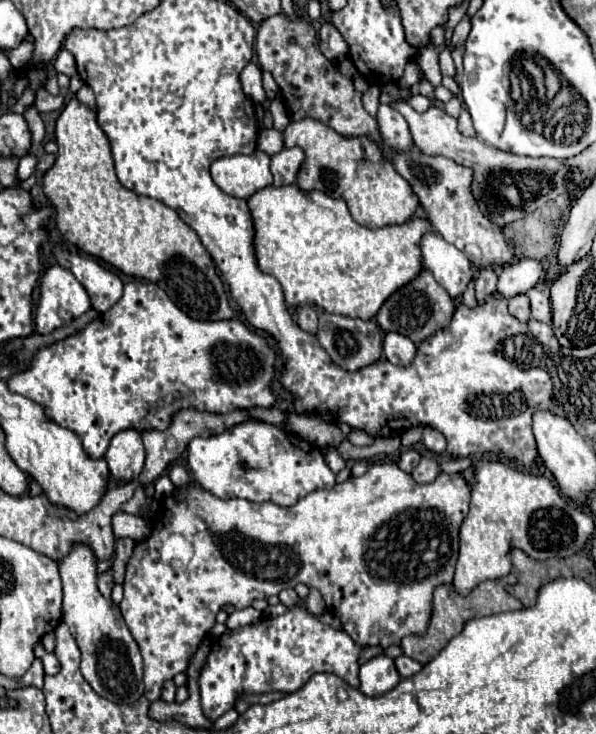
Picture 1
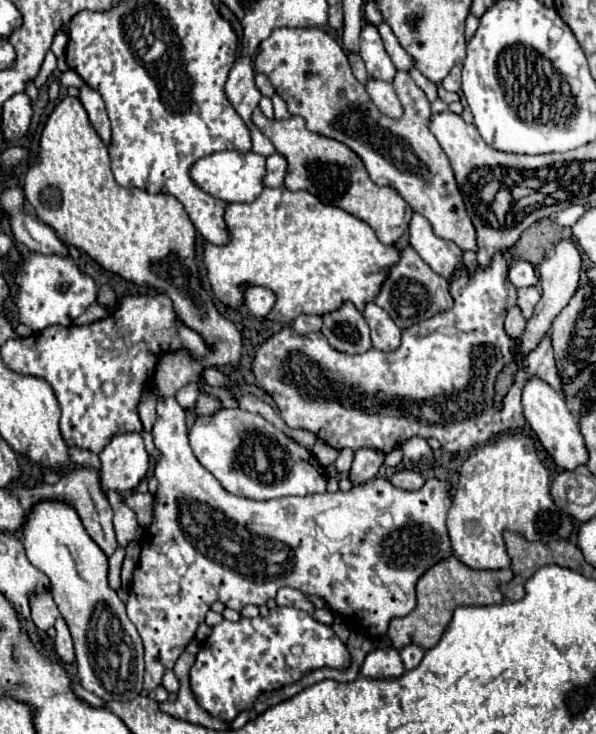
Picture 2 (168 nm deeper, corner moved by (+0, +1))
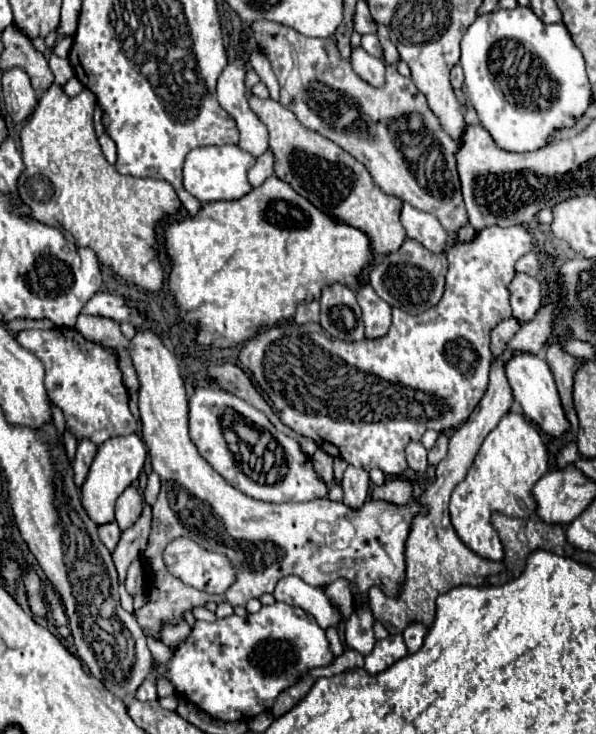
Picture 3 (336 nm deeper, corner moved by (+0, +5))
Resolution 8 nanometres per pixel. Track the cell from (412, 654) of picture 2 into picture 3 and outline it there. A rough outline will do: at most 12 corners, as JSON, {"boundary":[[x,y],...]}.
{"boundary":[[422,623],[404,629],[408,653],[416,653],[426,635]]}

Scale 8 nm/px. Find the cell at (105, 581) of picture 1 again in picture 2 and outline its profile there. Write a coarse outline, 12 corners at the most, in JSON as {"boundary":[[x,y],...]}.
{"boundary":[[118,547],[108,563],[108,583],[120,589],[120,567],[124,549]]}

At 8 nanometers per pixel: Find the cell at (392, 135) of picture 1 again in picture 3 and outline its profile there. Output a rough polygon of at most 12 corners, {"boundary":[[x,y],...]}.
{"boundary":[[354,47],[350,65],[374,87],[384,83],[386,65]]}

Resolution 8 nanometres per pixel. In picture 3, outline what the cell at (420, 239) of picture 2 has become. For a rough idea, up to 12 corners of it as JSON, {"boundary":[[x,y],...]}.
{"boundary":[[402,203],[402,227],[428,251],[446,249],[448,233],[426,211]]}

